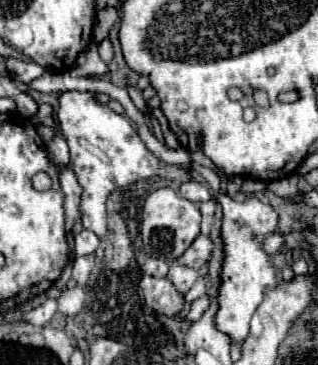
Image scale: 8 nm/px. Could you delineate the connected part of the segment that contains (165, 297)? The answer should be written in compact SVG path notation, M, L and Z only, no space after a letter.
M143 276L139 288L145 296L145 304L163 316L177 316L185 308L185 294L181 294L169 278Z

